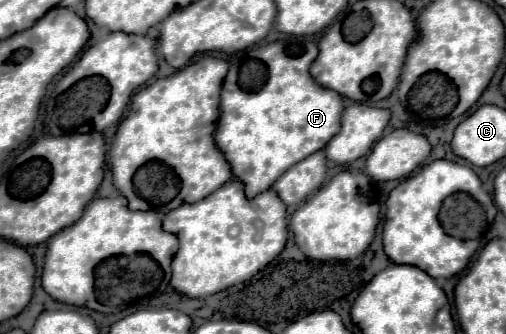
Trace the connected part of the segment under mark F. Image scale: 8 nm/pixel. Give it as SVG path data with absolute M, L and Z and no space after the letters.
M288 37L230 59L214 143L230 163L234 177L244 183L248 199L268 191L288 167L320 151L340 131L344 99L336 91L316 85L310 77L308 67L316 55L314 39Z

